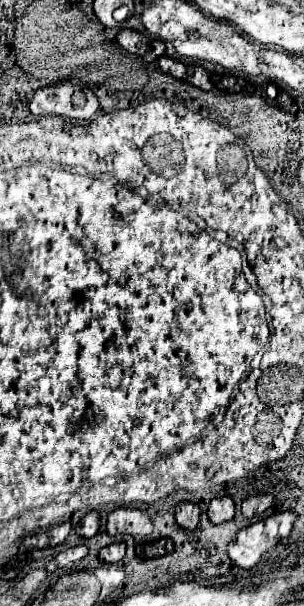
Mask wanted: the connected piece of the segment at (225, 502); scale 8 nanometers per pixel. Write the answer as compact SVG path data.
M221 497L221 499L213 499L209 505L209 521L211 523L225 523L231 521L235 515L235 503L231 497Z

